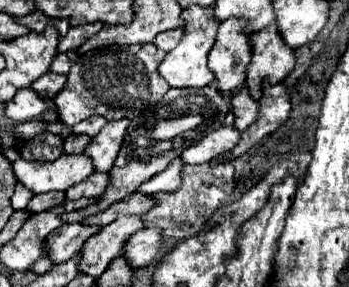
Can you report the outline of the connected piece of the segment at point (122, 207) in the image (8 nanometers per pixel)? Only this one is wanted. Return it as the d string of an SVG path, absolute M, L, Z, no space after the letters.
M133 193L133 195L127 195L125 199L113 203L105 211L83 219L83 225L99 225L99 227L103 227L103 225L109 225L111 221L115 221L119 215L145 215L153 205L155 205L155 199L151 195Z

